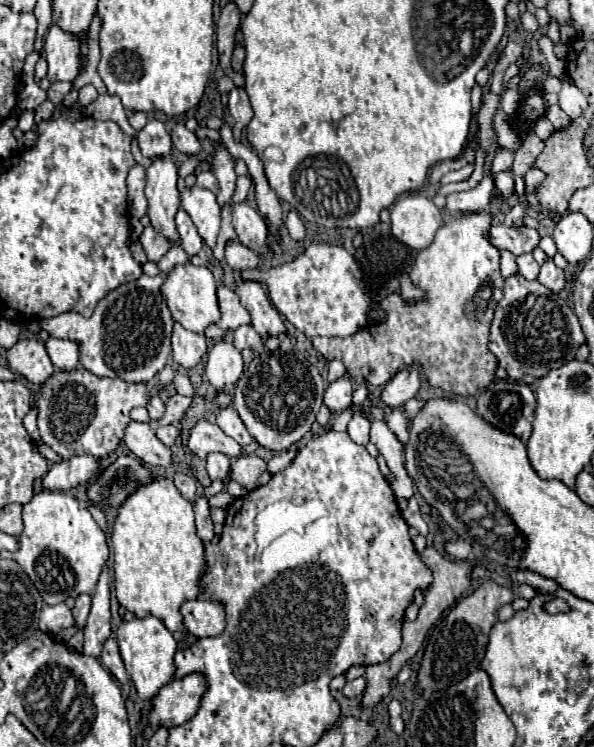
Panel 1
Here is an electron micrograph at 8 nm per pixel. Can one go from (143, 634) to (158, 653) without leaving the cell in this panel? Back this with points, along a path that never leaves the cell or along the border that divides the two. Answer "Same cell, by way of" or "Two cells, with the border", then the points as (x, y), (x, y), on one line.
Same cell, by way of (149, 648)

